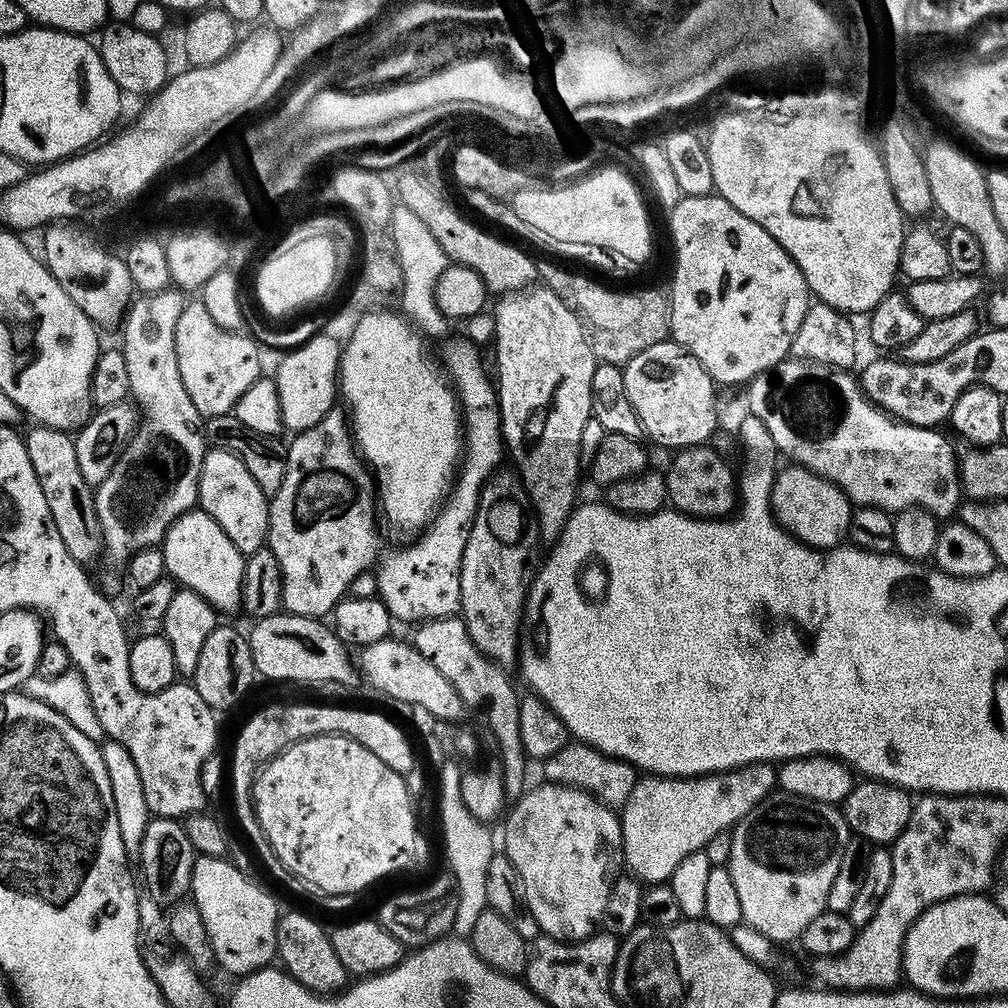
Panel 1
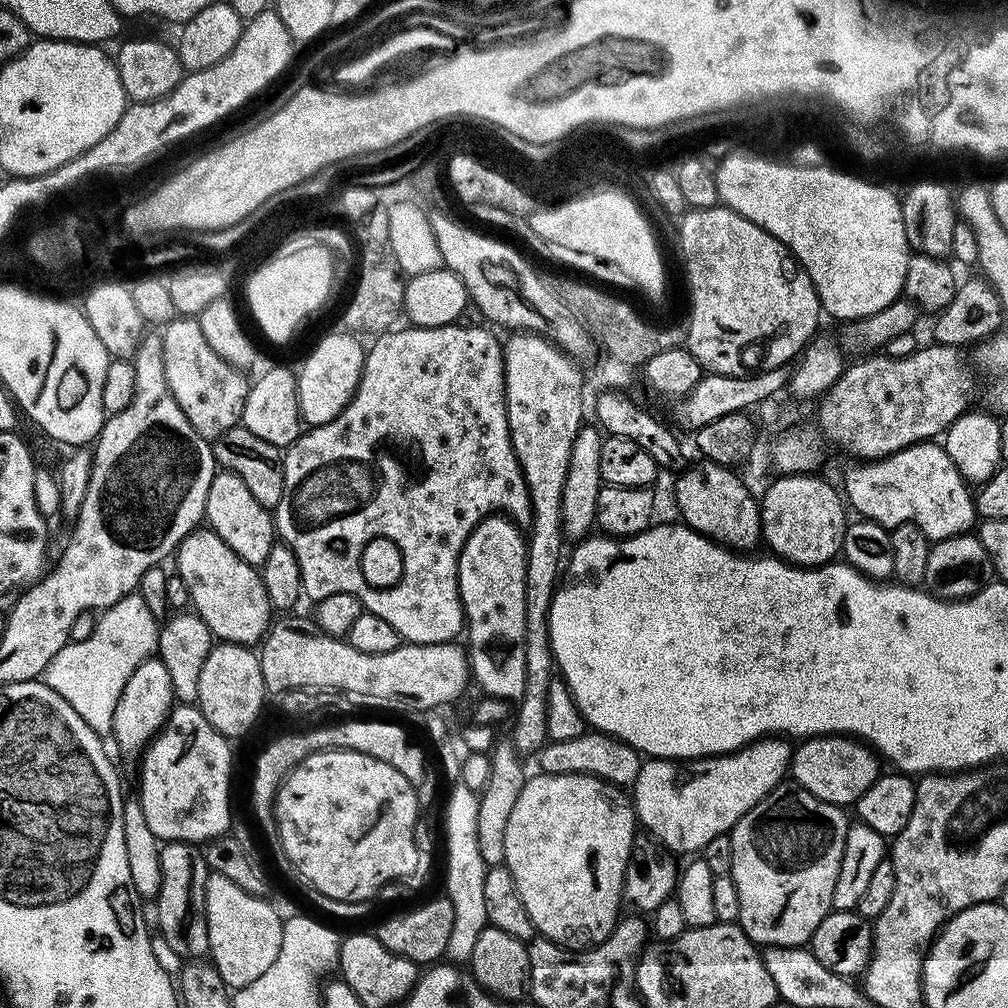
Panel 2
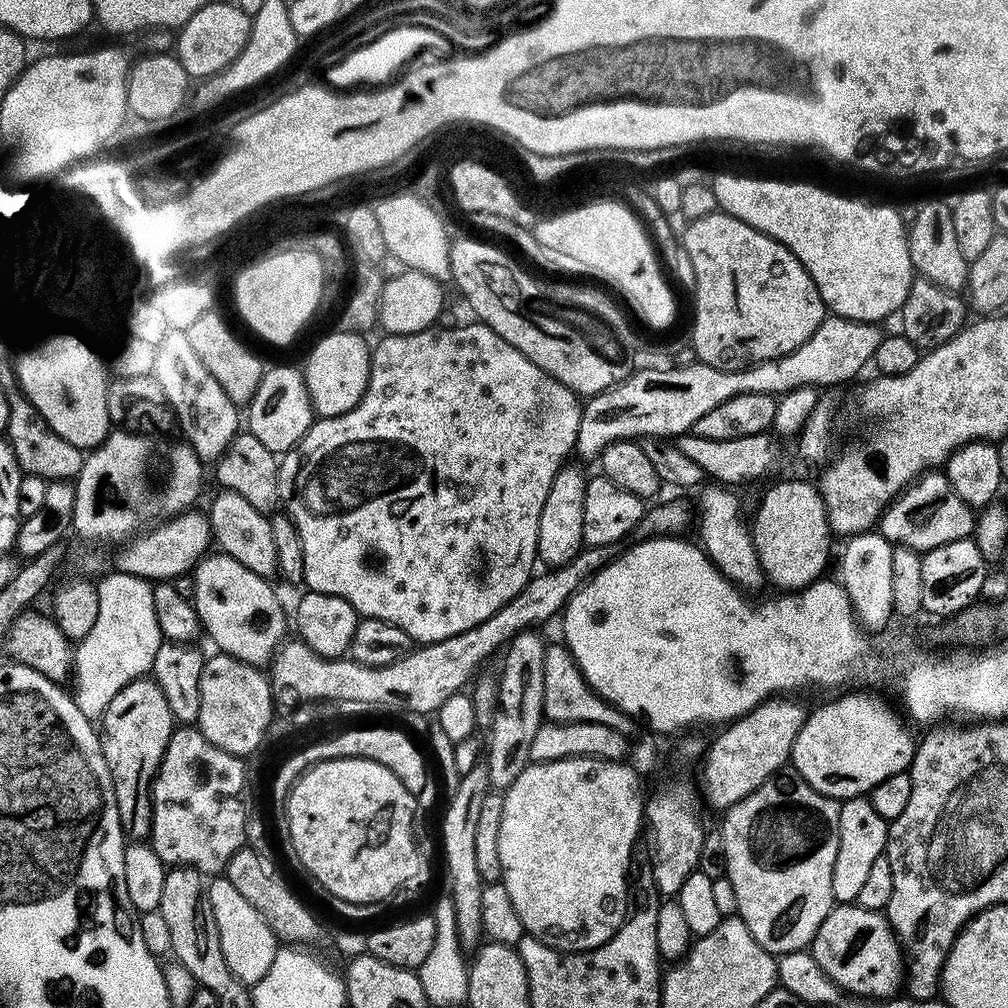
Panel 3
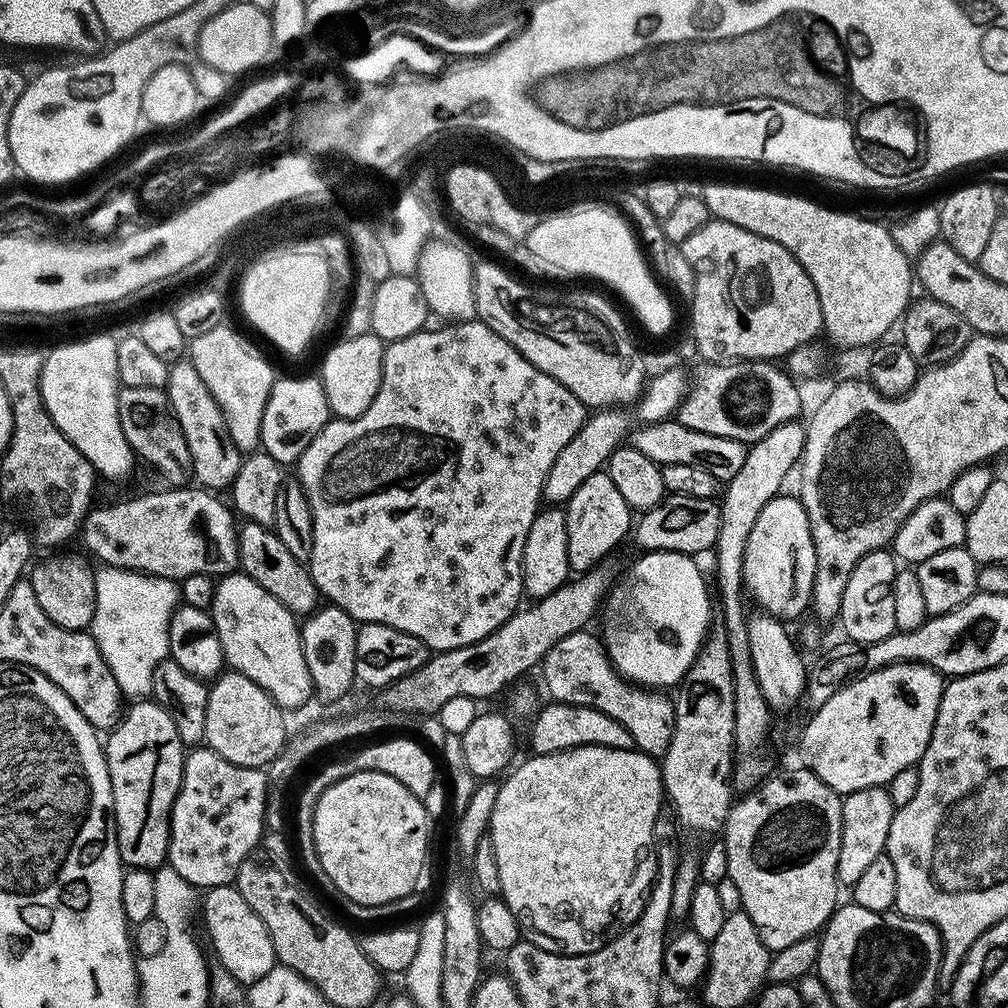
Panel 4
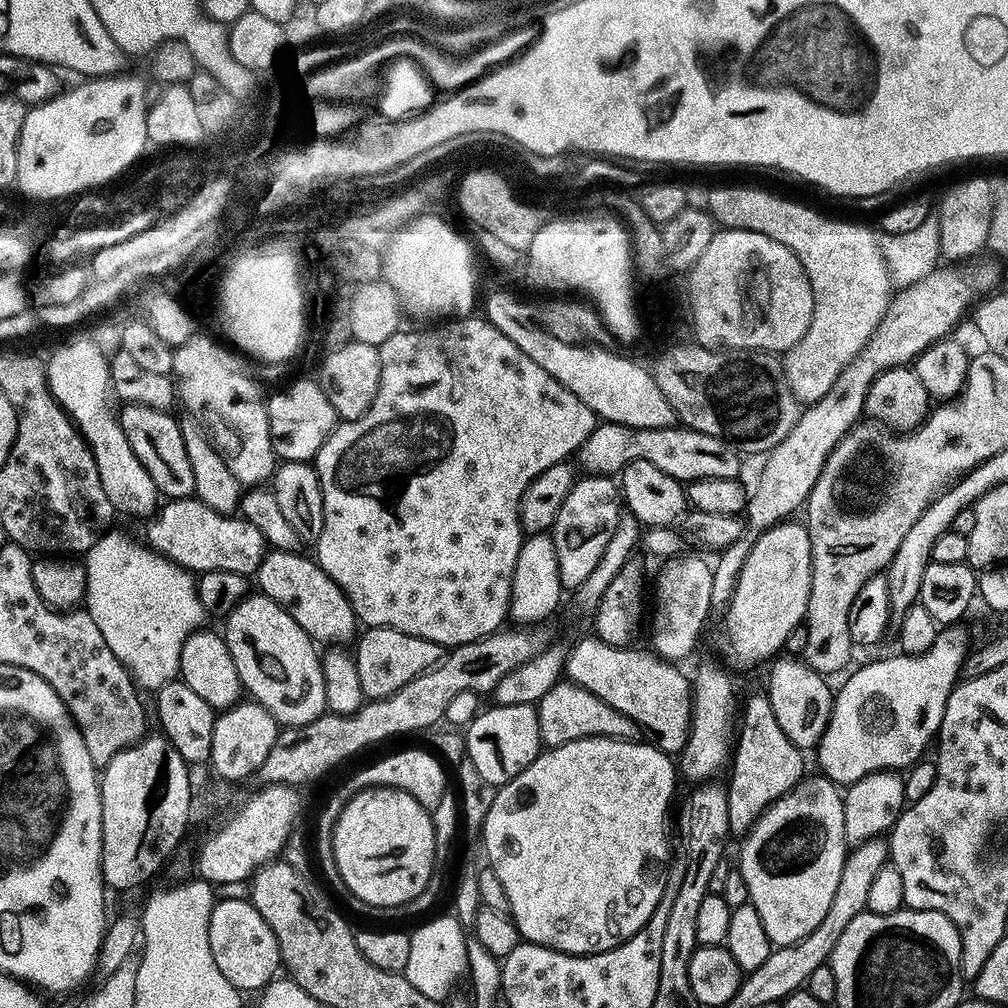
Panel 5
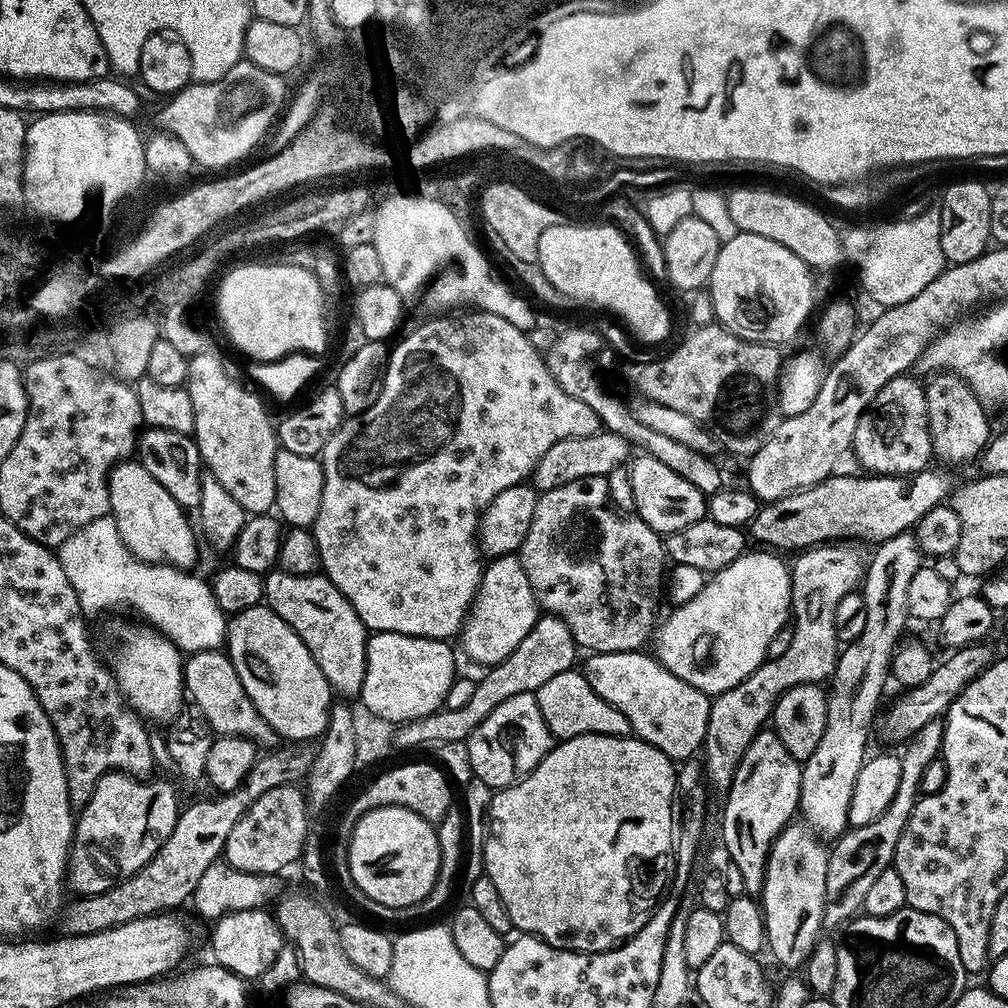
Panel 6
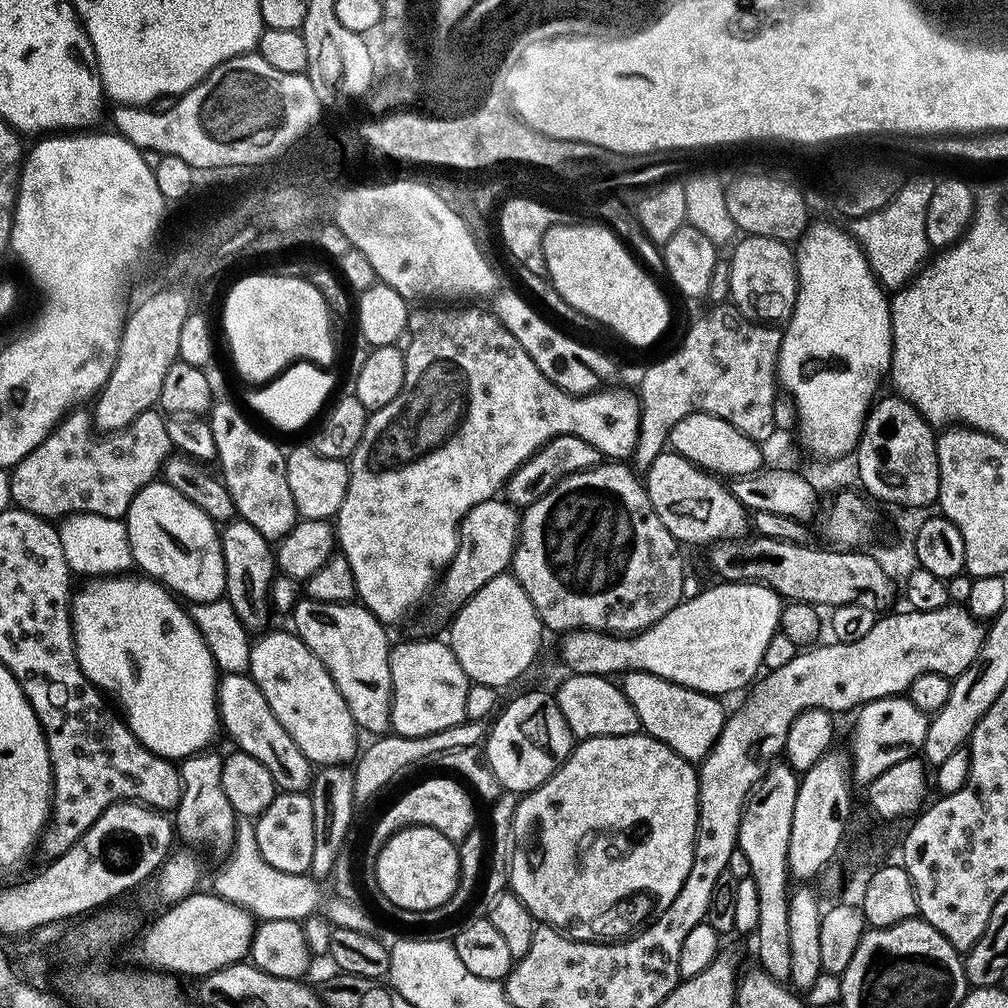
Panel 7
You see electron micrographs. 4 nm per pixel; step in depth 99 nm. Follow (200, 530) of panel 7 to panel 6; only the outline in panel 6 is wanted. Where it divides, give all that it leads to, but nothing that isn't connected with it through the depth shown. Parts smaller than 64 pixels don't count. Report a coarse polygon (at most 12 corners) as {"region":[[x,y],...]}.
{"region":[[138,460],[110,471],[116,529],[141,560],[185,570],[185,509]]}

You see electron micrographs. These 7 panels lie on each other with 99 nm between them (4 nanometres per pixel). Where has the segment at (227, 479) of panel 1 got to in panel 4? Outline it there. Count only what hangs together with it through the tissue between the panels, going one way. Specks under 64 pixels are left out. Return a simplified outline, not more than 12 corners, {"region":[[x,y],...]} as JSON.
{"region":[[241,523],[244,575],[293,614],[318,608],[311,572],[275,531]]}

